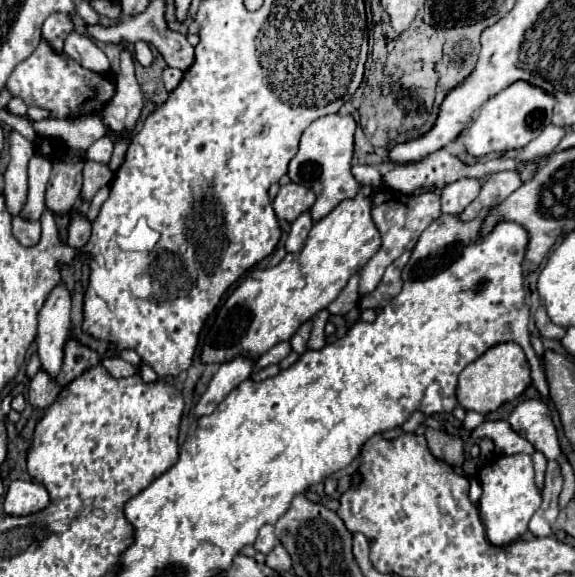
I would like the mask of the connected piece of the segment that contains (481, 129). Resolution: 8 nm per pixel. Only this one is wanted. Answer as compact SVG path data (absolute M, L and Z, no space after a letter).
M514 81L498 95L492 95L478 111L474 121L462 133L462 143L470 155L482 157L492 151L504 149L520 149L528 145L532 139L540 135L540 131L552 121L552 109L556 105L556 97L548 91L528 83L528 81Z

